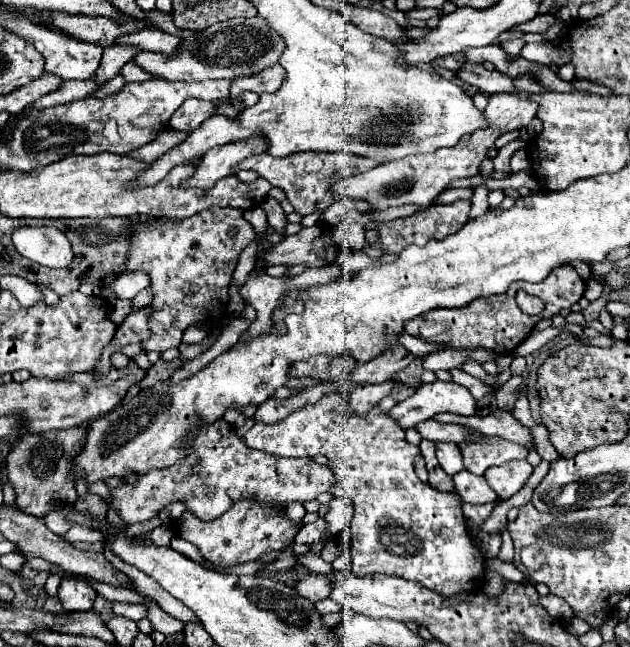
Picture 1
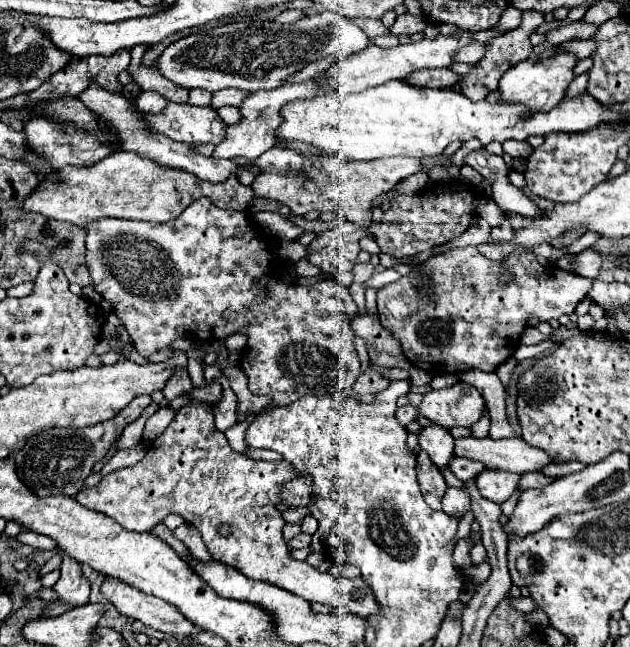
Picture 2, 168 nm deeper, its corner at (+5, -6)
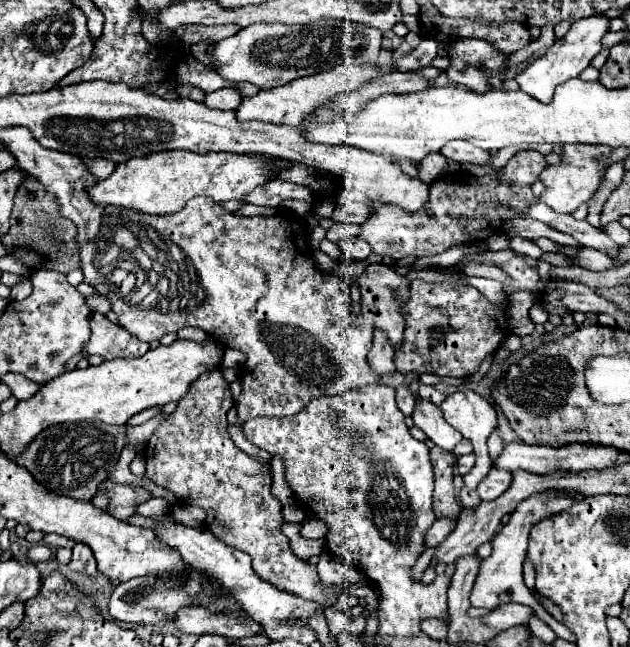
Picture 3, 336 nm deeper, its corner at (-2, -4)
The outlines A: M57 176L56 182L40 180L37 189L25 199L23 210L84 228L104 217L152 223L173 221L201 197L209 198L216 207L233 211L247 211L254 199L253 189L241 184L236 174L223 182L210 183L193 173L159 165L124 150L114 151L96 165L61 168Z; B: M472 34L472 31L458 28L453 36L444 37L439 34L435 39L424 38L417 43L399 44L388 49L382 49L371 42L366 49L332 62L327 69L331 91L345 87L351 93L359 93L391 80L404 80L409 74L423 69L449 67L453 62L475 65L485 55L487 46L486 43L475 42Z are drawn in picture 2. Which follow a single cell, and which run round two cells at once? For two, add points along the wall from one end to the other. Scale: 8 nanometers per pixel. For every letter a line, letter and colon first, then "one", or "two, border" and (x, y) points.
A: one
B: two, border (474, 41), (461, 46), (452, 57), (454, 61)

